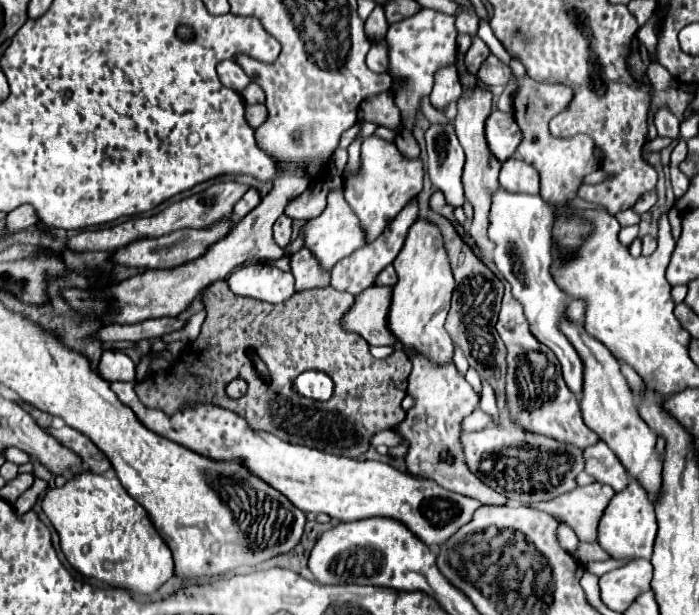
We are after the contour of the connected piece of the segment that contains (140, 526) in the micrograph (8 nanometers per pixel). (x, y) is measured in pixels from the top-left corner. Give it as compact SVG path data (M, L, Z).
M92 471L78 473L70 477L62 487L46 491L42 499L42 511L60 535L60 545L68 563L84 577L94 577L108 585L124 587L132 593L152 595L160 585L164 585L174 575L174 559L170 547L154 529L148 511L128 495L128 491L116 477L96 475Z

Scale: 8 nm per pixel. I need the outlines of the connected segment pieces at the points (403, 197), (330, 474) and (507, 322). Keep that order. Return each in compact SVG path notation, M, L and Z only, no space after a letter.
M376 135L364 137L362 141L362 169L358 175L344 181L344 199L358 215L368 243L372 243L384 227L402 211L402 207L422 191L422 177L424 177L424 163L422 159L408 159L404 157L398 147L390 141L384 141Z
M116 381L112 383L112 391L150 431L210 459L244 459L254 475L286 495L304 513L326 513L336 521L392 517L402 521L426 545L440 545L464 527L474 517L474 511L482 507L476 499L446 491L432 479L402 473L388 463L328 455L318 449L280 441L266 431L252 431L240 415L216 405L196 405L178 411L172 417L164 415L162 411L148 409L140 403L134 383L136 381Z
M508 285L504 291L496 329L508 349L508 377L506 377L508 407L506 409L512 413L514 421L528 431L544 433L562 443L590 447L596 441L600 441L600 437L584 425L578 399L566 387L556 355L532 335L530 323L522 311L522 305L512 297Z

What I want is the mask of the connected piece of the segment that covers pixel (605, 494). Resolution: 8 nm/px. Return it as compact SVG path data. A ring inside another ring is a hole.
M590 483L584 487L576 487L552 501L534 503L534 509L546 511L556 519L564 521L574 529L580 541L594 543L598 541L598 519L602 511L614 497L614 489L604 483Z

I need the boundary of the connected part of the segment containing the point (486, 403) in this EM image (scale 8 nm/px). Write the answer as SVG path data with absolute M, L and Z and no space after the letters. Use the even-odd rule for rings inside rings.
M484 380L482 382L482 396L480 400L480 407L486 411L493 419L494 424L499 423L499 410L497 407L496 396L491 386Z

